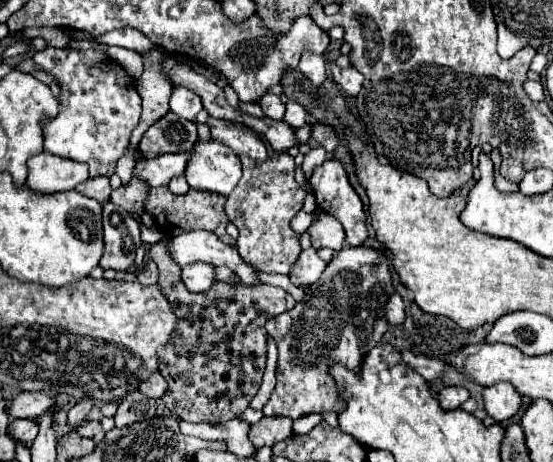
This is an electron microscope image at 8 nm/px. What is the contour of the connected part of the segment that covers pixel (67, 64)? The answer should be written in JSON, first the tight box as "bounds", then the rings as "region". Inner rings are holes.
{"bounds":[31,45,141,177],"region":[[[49,45],[43,51],[35,51],[31,59],[53,73],[61,95],[59,113],[43,123],[45,153],[87,163],[91,177],[111,177],[119,157],[131,149],[131,133],[141,117],[141,97],[135,81],[119,63],[95,49],[69,51]]]}

